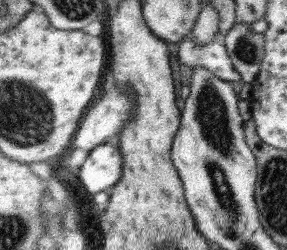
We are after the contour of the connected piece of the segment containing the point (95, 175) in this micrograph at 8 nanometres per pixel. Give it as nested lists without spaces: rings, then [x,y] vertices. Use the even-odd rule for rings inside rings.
[[[117,143],[105,144],[90,152],[76,175],[91,195],[110,192],[123,178],[123,164]]]

